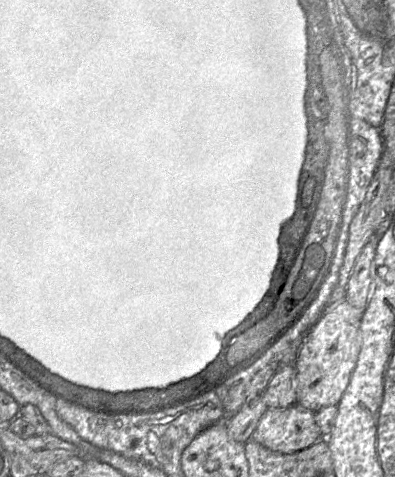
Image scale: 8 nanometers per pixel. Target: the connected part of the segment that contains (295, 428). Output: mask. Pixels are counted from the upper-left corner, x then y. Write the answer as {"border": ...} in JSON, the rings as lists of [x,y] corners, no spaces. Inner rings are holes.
{"border":[[[298,404],[268,408],[251,439],[282,454],[304,450],[321,439],[327,439],[322,437],[315,413]]]}

